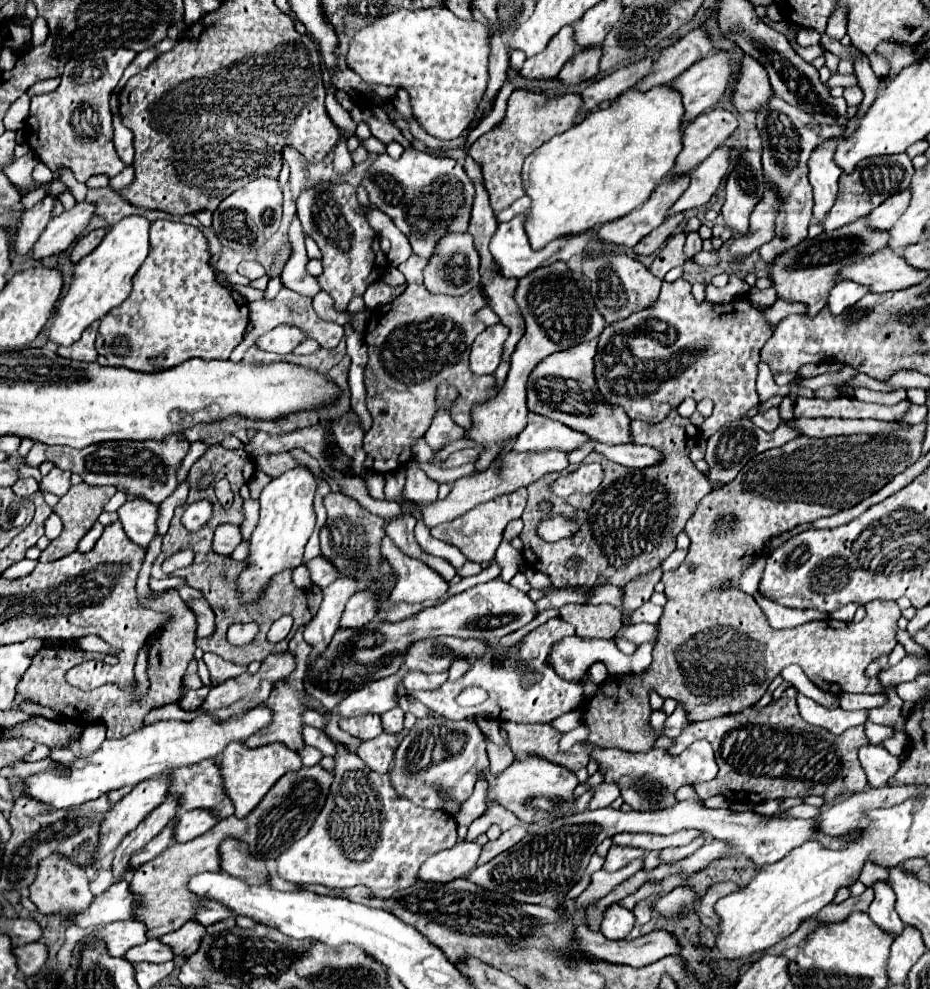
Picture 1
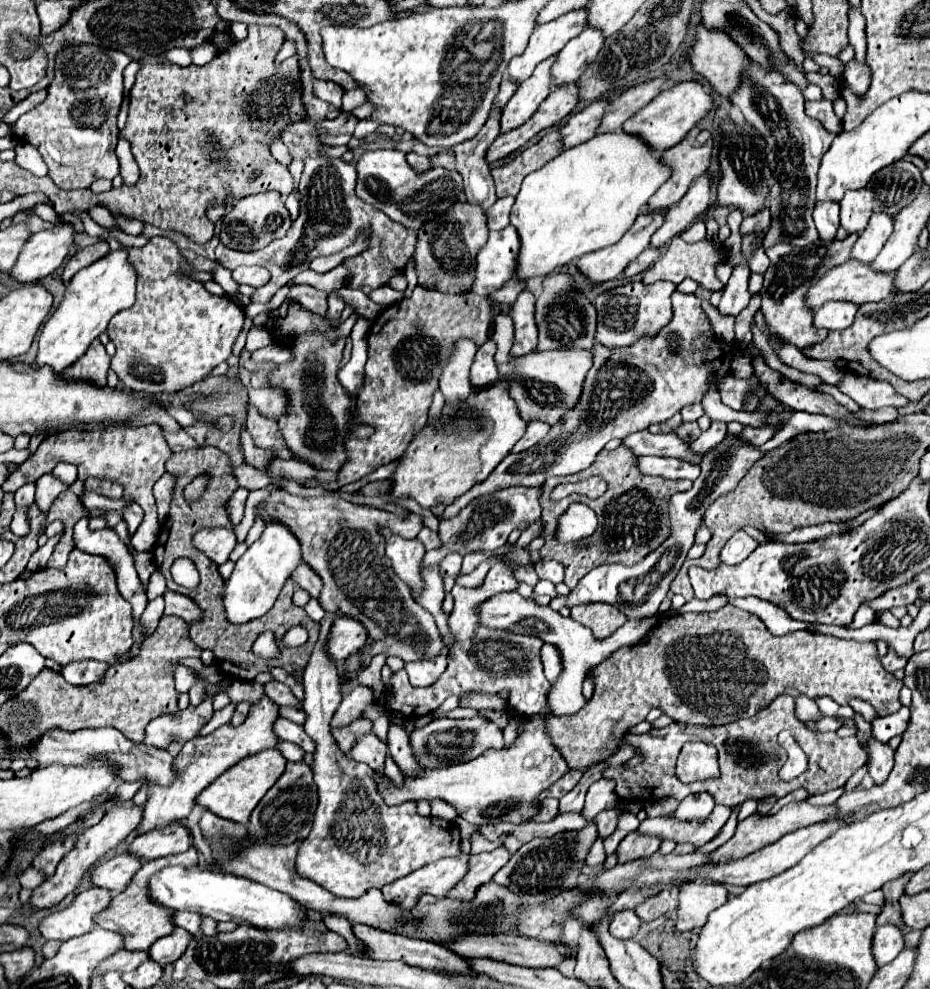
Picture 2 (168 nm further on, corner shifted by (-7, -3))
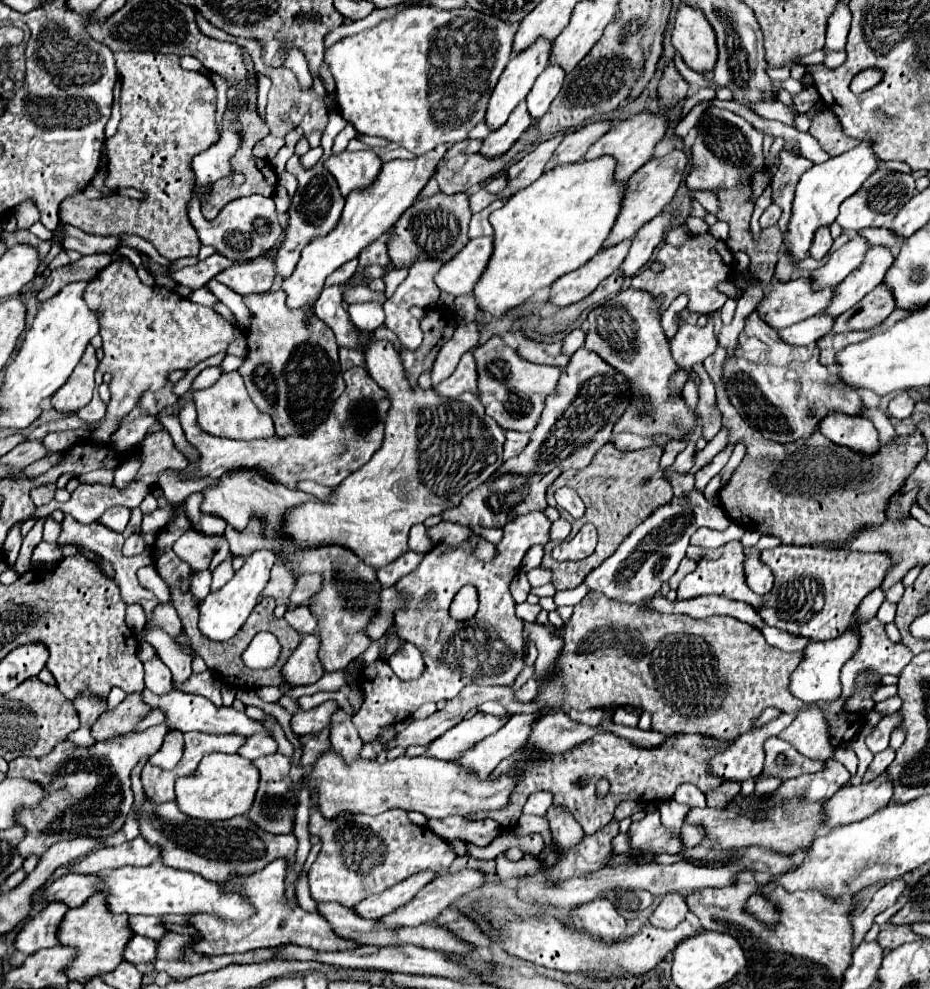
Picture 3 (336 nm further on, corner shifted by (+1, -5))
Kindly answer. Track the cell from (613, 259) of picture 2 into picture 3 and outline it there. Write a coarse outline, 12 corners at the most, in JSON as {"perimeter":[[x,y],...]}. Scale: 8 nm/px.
{"perimeter":[[631,239],[597,253],[551,285],[563,307],[585,299],[621,267]]}

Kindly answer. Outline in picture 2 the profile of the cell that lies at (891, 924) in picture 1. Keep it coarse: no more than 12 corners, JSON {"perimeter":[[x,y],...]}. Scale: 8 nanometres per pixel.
{"perimeter":[[895,925],[877,927],[873,959],[877,967],[903,951],[903,933]]}

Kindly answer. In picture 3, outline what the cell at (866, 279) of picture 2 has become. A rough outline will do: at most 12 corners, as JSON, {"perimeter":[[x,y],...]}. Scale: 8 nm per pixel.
{"perimeter":[[777,283],[759,303],[775,329],[823,313],[833,287]]}

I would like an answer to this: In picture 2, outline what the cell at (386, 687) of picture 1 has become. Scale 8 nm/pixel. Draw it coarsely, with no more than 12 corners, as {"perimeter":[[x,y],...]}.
{"perimeter":[[353,687],[331,719],[345,727],[375,701],[369,687]]}

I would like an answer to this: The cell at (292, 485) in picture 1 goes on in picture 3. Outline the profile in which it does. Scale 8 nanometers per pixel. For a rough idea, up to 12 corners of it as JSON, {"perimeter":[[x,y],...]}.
{"perimeter":[[251,553],[199,607],[199,629],[231,639],[259,603],[277,555]]}

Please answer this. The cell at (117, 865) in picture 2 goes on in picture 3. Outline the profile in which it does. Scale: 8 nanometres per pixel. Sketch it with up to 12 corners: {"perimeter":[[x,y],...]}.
{"perimeter":[[69,873],[47,889],[47,901],[79,907],[99,891],[103,875]]}

